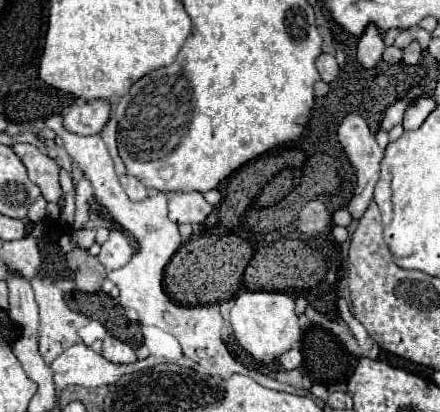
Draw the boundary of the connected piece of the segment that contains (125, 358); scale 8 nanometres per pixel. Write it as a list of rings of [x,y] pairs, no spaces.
[[[115,337],[103,339],[103,357],[113,361],[113,363],[133,363],[133,361],[137,361],[135,351],[127,343],[123,343]]]

